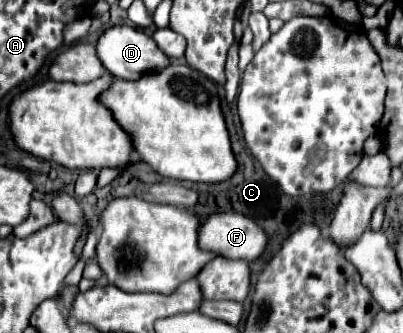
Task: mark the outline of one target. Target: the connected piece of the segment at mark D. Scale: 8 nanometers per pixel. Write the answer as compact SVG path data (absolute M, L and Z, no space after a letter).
M131 26L109 28L97 42L97 54L103 62L103 66L107 68L107 72L111 72L113 76L117 76L121 80L139 80L139 76L143 76L147 72L159 72L171 64L171 58L167 58L167 54L163 54L159 50L159 46L155 44L155 40L151 36L139 32Z

